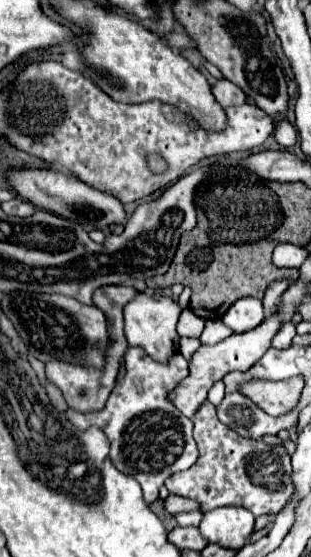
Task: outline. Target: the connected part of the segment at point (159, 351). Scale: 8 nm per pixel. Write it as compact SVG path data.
M137 293L131 299L131 303L127 303L123 307L127 343L143 347L147 351L147 355L155 357L157 361L167 361L171 357L171 351L177 351L177 347L179 347L179 335L175 331L179 313L181 313L181 307L173 299L169 299L169 297L155 299L155 297Z

